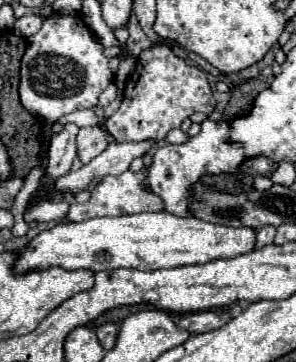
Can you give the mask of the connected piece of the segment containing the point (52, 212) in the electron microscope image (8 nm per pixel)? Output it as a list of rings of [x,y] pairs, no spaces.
[[[65,200],[61,202],[41,202],[41,204],[35,204],[31,206],[27,212],[25,212],[25,222],[51,222],[51,220],[61,220],[67,216],[67,210],[69,210],[69,204]]]

